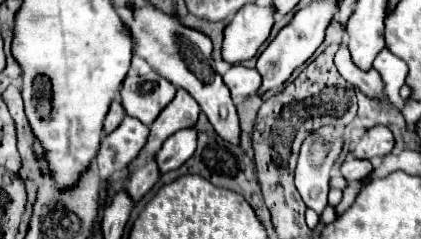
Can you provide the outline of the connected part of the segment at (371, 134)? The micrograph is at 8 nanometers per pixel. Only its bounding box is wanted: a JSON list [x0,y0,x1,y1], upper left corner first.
[352,124,394,160]

